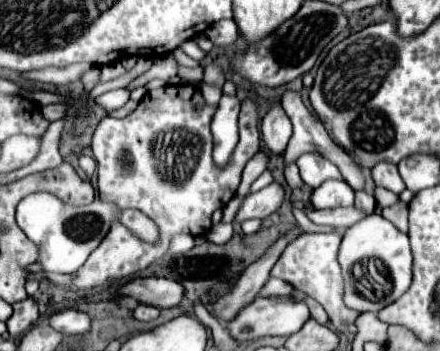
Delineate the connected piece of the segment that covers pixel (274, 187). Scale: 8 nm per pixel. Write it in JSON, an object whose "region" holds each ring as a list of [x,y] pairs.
{"region":[[[273,182],[271,186],[259,190],[255,194],[249,194],[243,200],[243,204],[235,216],[235,222],[243,224],[245,220],[251,220],[251,218],[263,220],[281,206],[281,200],[283,200],[283,188]]]}

